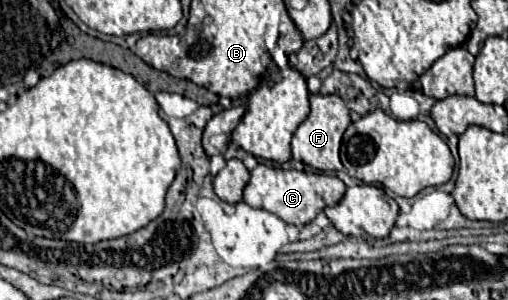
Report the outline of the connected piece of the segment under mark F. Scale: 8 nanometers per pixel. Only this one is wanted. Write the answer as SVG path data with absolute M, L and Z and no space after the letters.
M321 93L310 94L309 101L311 113L297 127L293 141L291 141L293 159L307 163L319 171L341 171L343 169L341 159L339 159L341 137L351 123L351 113L347 109L347 103L339 95L321 95Z

